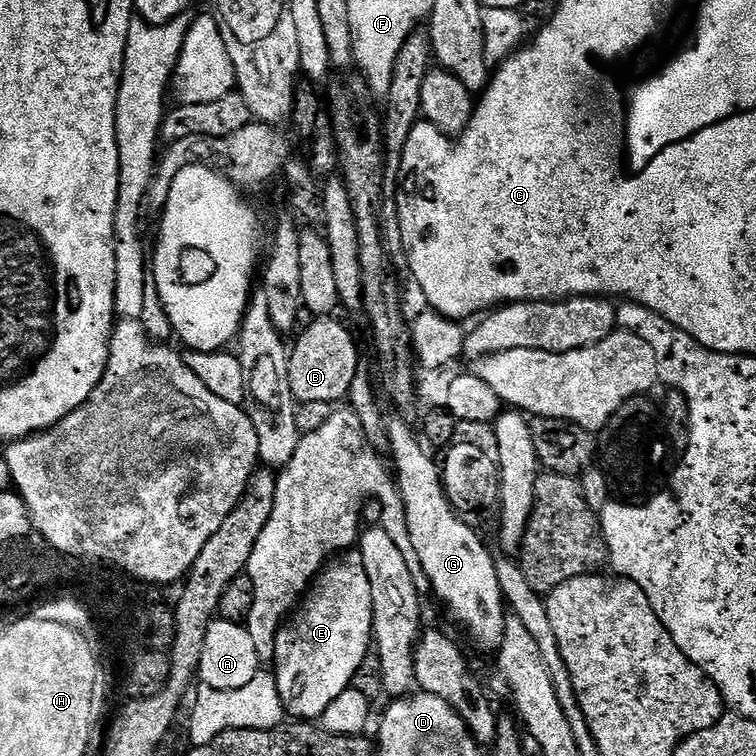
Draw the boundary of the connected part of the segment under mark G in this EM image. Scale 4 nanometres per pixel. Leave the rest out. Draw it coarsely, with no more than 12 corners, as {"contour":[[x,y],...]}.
{"contour":[[389,419],[394,475],[431,591],[481,646],[504,638],[493,553],[448,500],[409,421]]}

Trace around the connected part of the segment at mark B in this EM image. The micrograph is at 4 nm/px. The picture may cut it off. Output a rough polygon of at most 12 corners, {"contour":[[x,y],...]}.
{"contour":[[313,319],[291,349],[301,405],[343,401],[362,371],[352,332]]}

